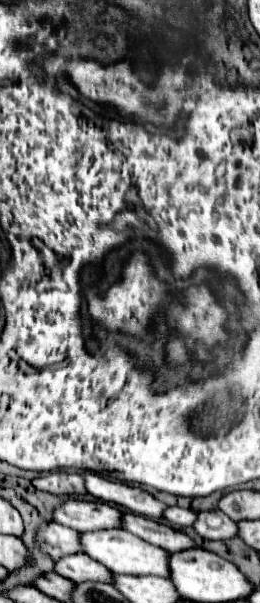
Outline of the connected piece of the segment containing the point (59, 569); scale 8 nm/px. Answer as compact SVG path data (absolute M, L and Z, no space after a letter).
M84 553L66 555L58 561L54 561L54 573L62 575L66 579L72 579L74 583L82 583L82 581L110 583L110 575L112 575L104 565L86 557Z

